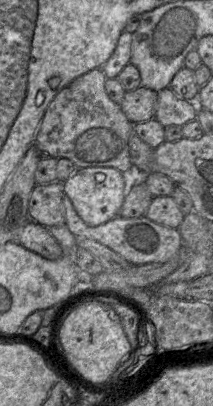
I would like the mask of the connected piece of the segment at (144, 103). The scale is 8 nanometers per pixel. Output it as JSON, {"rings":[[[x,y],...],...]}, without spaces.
{"rings":[[[143,86],[125,93],[120,107],[131,123],[137,124],[154,118],[157,93]]]}

